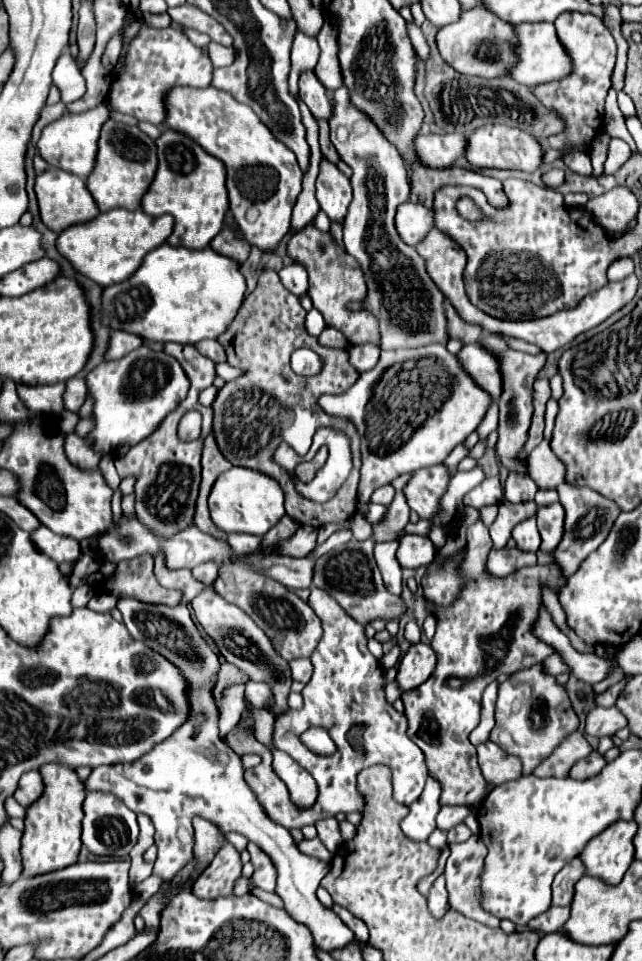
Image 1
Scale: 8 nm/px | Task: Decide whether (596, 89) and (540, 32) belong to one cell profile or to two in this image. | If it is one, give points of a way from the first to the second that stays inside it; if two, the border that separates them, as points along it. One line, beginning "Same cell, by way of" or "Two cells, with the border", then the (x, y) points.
Two cells, with the border (533, 88), (552, 81), (562, 80), (564, 77), (570, 76), (573, 69), (572, 58), (568, 50), (562, 45), (556, 33), (554, 22)

